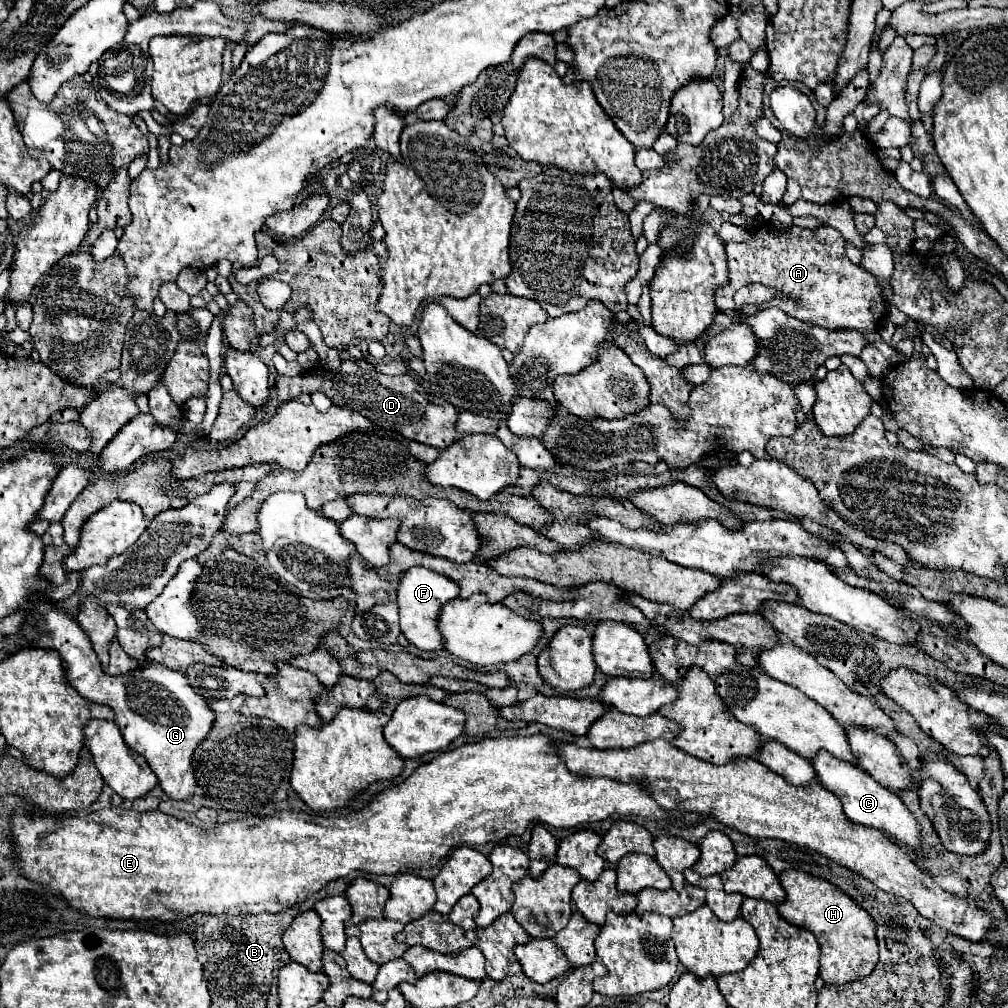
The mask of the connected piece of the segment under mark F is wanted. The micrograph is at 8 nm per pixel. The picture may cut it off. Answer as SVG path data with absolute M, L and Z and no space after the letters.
M423 566L407 570L407 574L399 578L399 590L397 590L401 632L405 634L405 638L419 650L439 650L441 648L441 636L437 630L439 610L447 600L453 600L457 594L459 586L455 582L449 582L449 578L441 574L435 574Z

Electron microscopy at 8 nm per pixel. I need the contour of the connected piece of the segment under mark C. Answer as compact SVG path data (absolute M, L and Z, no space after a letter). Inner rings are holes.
M819 750L819 754L815 754L815 758L811 758L811 766L815 768L817 780L841 800L845 816L851 818L851 822L879 828L911 848L919 846L919 824L895 792L889 792L887 788L883 788L859 766L855 766L851 762L843 762L839 758L835 758L833 754L827 754L825 750Z

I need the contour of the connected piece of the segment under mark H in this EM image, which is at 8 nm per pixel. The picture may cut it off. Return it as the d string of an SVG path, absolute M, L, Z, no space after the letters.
M785 870L779 874L779 882L787 894L787 900L777 904L779 914L795 924L811 930L821 944L821 970L819 976L825 984L847 984L861 980L873 972L877 966L877 936L875 922L867 910L863 910L855 900L845 896L835 884L815 878L801 870Z

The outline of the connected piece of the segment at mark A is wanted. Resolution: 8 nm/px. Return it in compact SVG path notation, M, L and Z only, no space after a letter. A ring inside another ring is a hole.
M769 222L753 228L751 238L745 242L729 242L725 246L729 258L729 282L715 290L715 306L721 312L737 311L733 296L739 288L749 284L771 286L777 296L759 307L743 305L740 310L753 314L777 307L783 312L829 330L875 330L887 312L887 304L875 278L863 268L849 262L845 254L845 238L831 226L819 226L813 230L791 226L779 230Z

